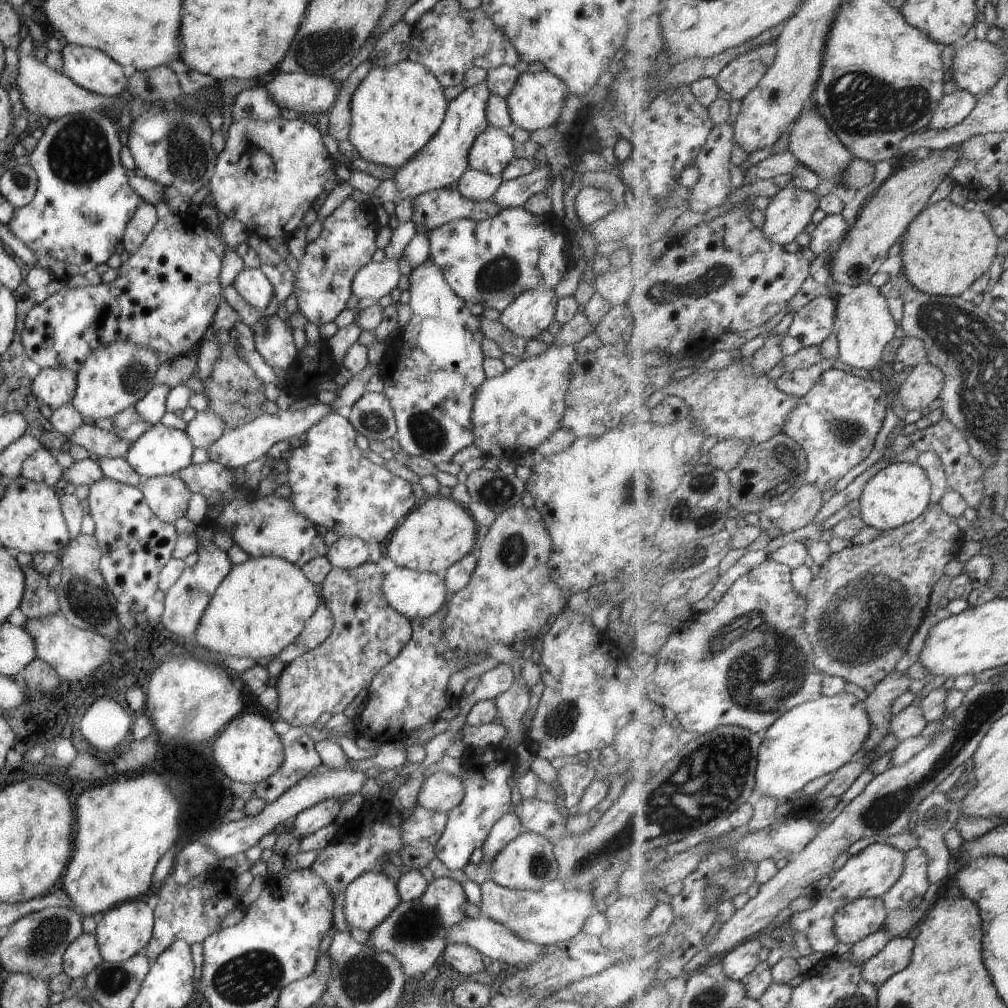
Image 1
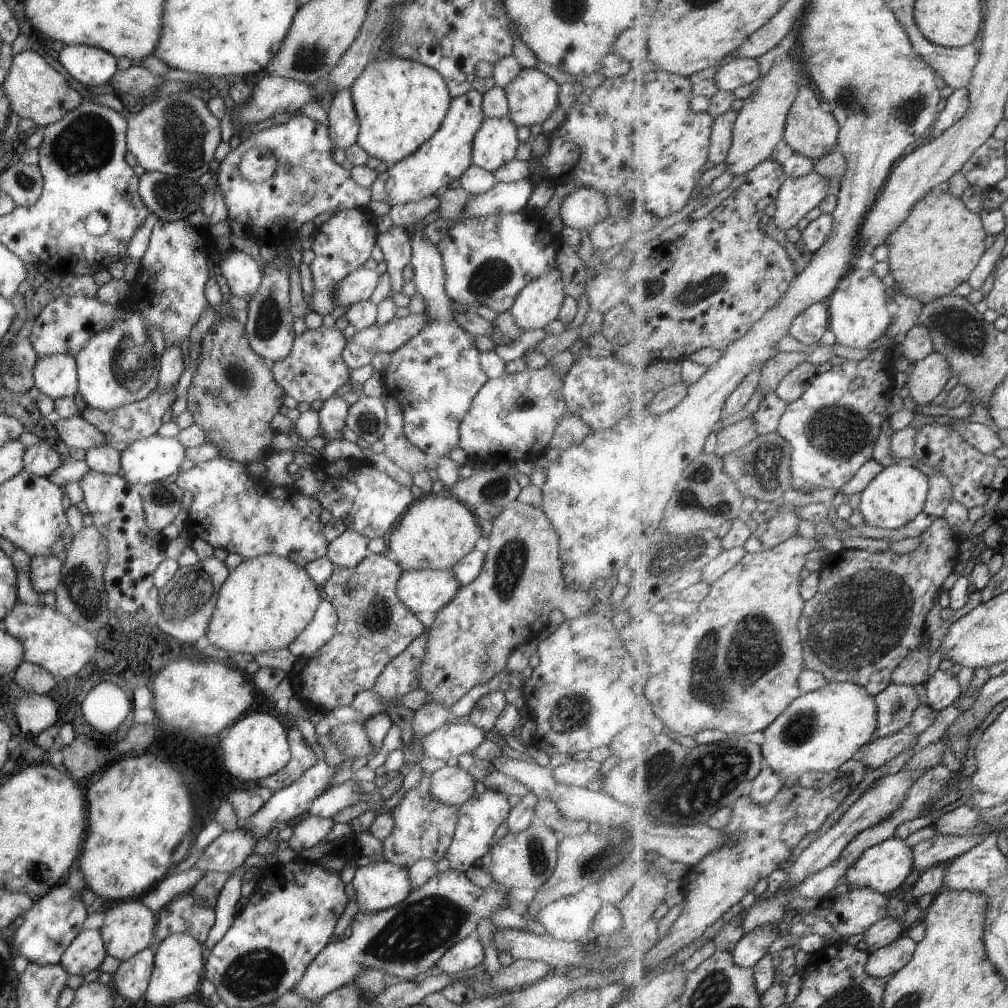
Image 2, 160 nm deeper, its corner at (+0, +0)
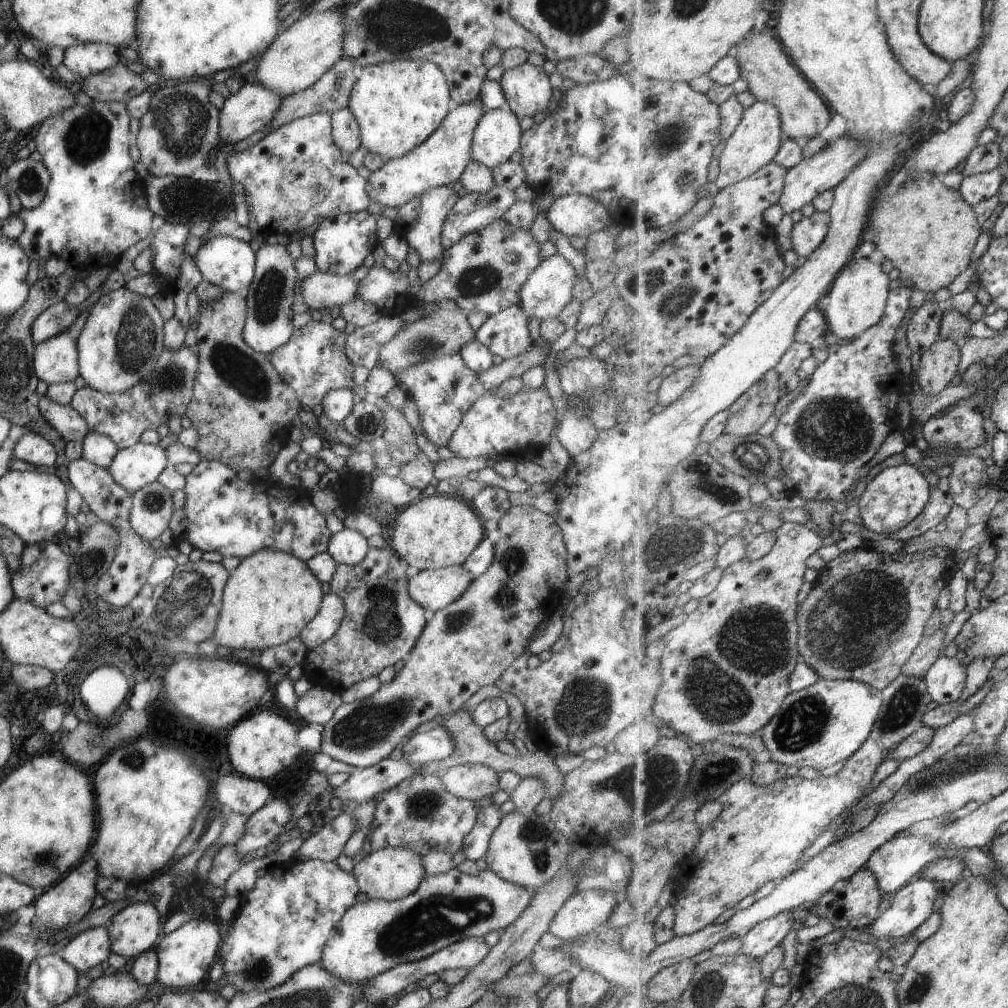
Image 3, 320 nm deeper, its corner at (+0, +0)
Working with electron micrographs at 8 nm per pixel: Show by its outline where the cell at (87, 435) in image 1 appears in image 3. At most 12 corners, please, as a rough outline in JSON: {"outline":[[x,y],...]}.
{"outline":[[37,395],[39,412],[63,440],[81,442],[90,431],[71,405]]}

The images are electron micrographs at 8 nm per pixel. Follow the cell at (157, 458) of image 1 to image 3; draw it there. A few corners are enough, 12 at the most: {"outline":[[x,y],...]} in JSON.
{"outline":[[137,441],[118,449],[107,470],[133,493],[167,465],[163,449]]}

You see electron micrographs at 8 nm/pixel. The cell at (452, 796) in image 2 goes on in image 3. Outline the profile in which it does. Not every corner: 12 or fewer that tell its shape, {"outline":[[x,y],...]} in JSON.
{"outline":[[482,764],[453,765],[445,790],[474,801],[497,792],[499,773]]}

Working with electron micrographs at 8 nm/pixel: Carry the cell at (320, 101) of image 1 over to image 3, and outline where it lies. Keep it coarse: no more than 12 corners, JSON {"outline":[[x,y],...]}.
{"outline":[[259,83],[218,110],[218,150],[260,130],[281,102]]}

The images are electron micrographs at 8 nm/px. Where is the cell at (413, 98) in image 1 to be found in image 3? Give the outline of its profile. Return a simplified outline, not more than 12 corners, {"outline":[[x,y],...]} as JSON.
{"outline":[[411,58],[358,68],[346,107],[388,161],[452,103],[441,69]]}

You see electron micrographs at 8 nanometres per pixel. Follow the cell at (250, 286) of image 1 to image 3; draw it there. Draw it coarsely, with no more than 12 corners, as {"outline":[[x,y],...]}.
{"outline":[[221,234],[192,258],[203,280],[224,291],[245,288],[254,250]]}

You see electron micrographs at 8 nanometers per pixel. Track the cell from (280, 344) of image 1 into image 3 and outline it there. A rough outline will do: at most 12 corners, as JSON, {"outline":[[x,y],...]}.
{"outline":[[254,251],[243,340],[267,354],[293,332],[294,260]]}

